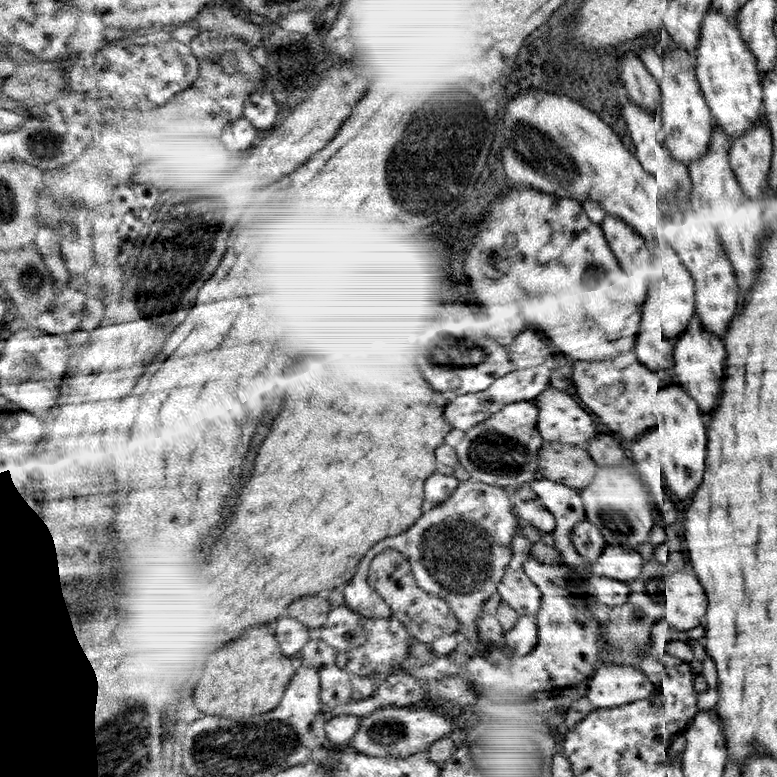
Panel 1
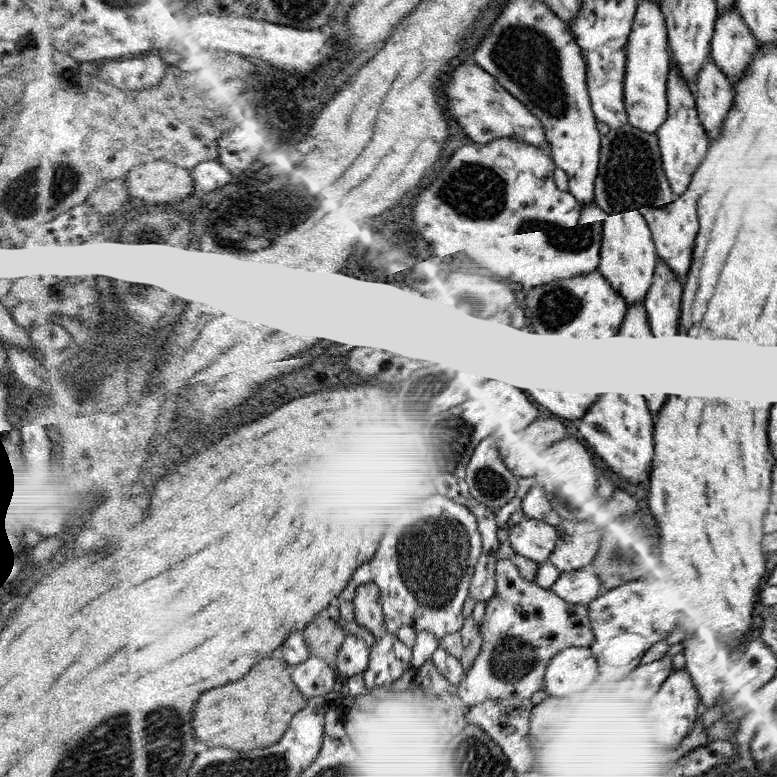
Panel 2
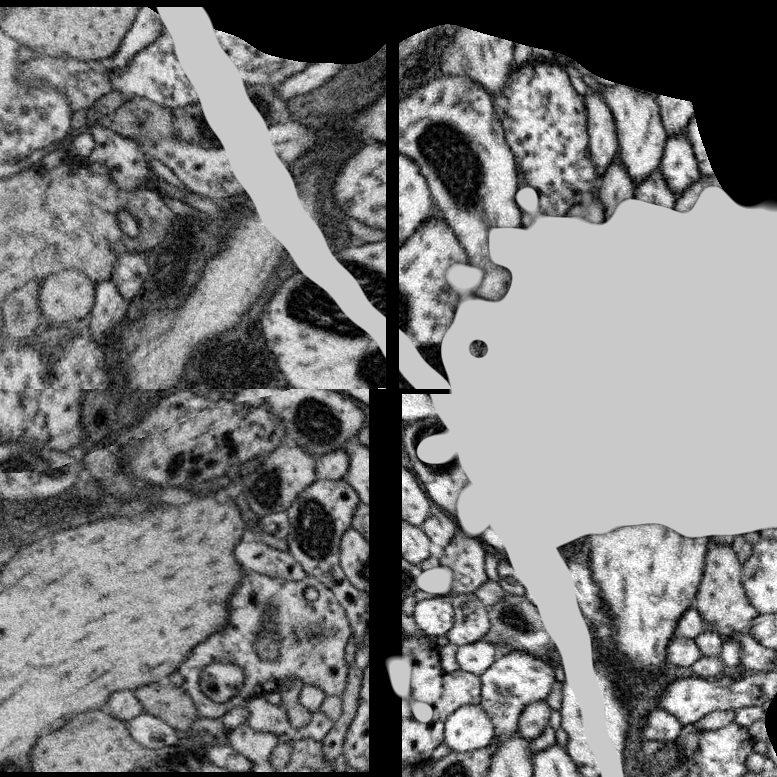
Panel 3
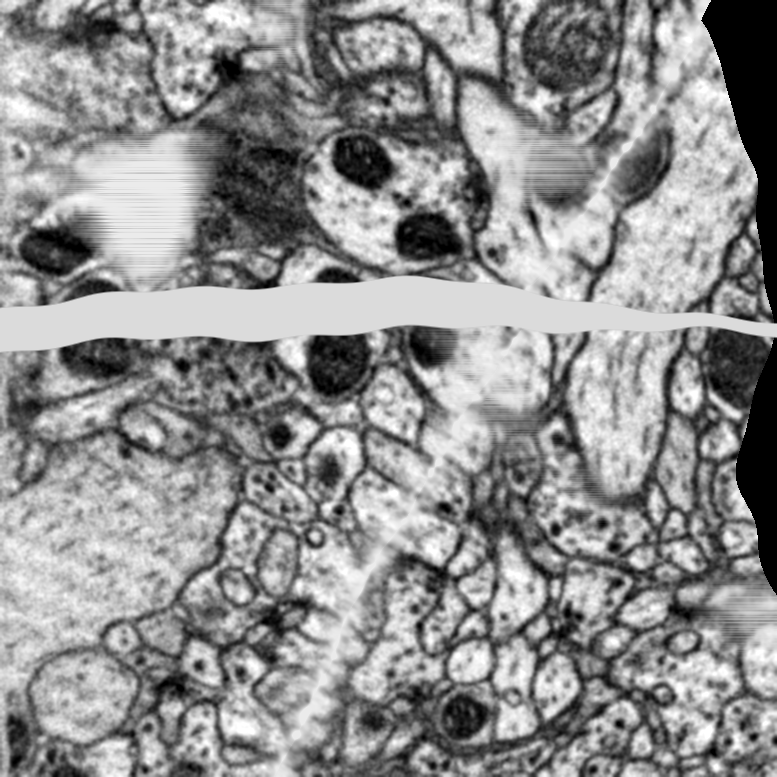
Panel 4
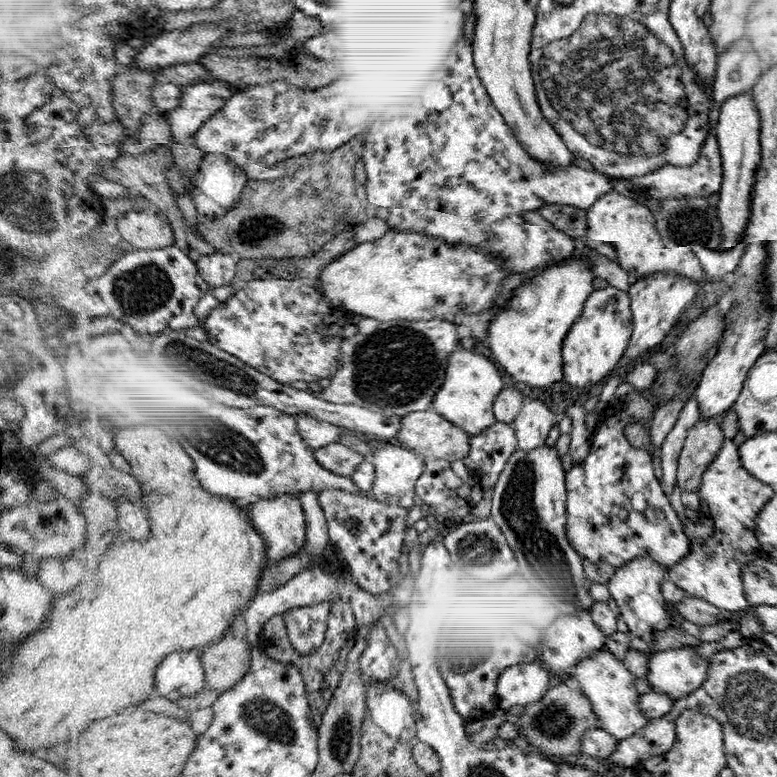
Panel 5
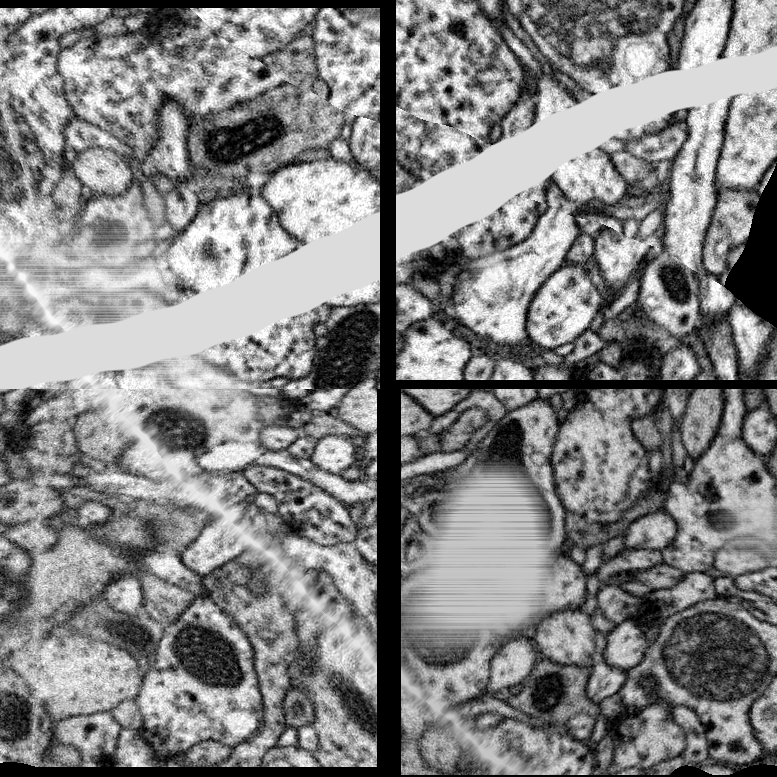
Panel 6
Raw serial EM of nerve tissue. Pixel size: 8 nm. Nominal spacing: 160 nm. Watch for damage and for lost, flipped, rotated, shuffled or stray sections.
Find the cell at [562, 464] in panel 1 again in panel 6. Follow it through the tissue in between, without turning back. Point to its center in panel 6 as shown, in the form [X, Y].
[367, 408]

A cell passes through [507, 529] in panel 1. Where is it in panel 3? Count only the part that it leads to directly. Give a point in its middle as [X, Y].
[314, 637]

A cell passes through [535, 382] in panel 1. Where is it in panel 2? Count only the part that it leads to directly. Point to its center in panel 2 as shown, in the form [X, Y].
[451, 437]

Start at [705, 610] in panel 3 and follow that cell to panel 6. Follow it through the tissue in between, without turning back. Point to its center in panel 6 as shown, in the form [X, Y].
[700, 422]

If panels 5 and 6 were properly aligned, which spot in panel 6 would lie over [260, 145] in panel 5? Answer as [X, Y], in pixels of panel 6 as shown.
[230, 58]

